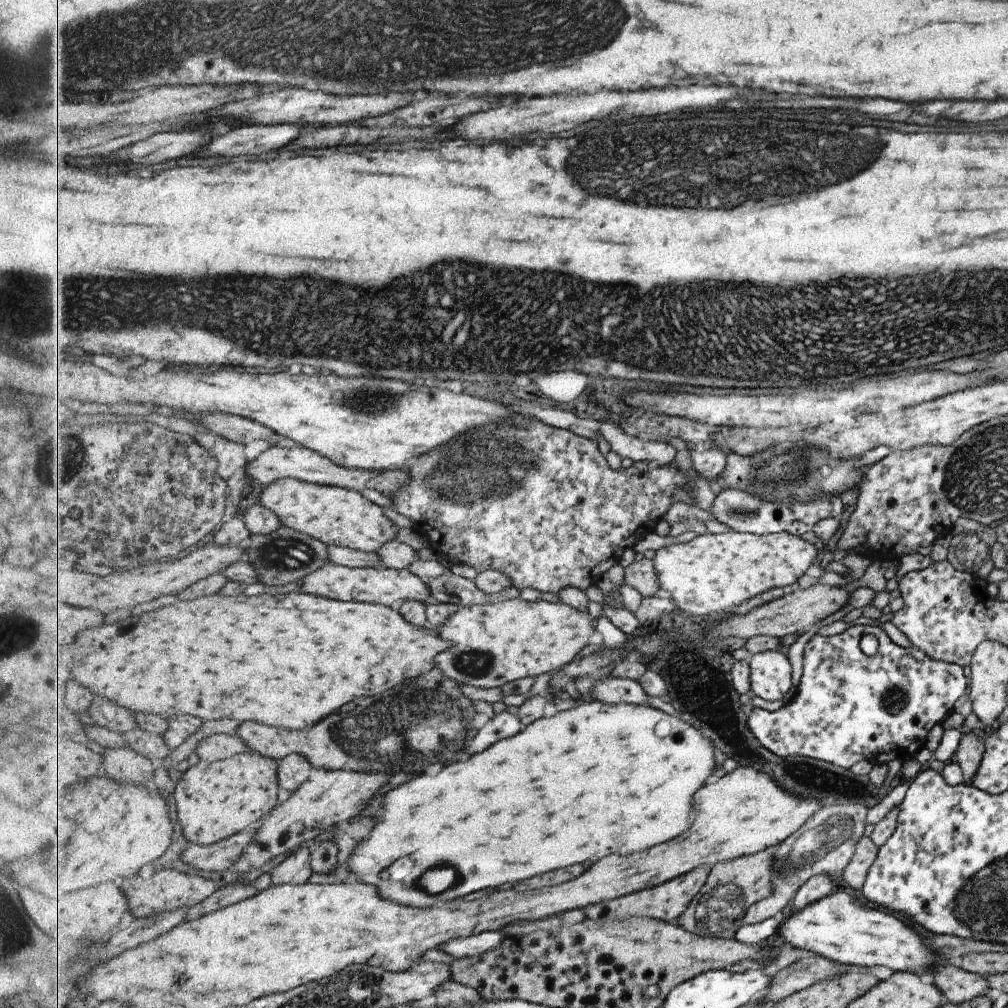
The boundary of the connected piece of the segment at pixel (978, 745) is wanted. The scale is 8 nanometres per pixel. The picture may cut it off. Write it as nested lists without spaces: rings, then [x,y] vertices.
[[[964,730],[955,755],[957,763],[963,770],[964,783],[966,785],[972,784],[974,774],[976,774],[976,770],[978,770],[980,761],[984,756],[984,751],[985,740],[982,733]]]

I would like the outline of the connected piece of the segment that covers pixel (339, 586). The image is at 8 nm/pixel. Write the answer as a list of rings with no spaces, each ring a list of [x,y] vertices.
[[[331,561],[301,582],[306,592],[326,596],[326,598],[336,598],[336,600],[346,600],[346,602],[372,602],[372,604],[392,607],[398,607],[408,600],[418,600],[424,604],[438,603],[438,600],[434,598],[433,590],[430,590],[427,579],[412,574],[408,569],[376,568],[376,566],[354,568]]]

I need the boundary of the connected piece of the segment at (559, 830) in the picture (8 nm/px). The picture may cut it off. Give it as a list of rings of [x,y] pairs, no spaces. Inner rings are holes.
[[[595,699],[574,708],[574,710],[560,711],[560,714],[556,714],[554,718],[542,718],[536,724],[532,724],[528,730],[524,730],[522,734],[498,742],[496,746],[492,746],[490,750],[486,750],[482,754],[476,754],[468,762],[452,764],[444,772],[440,772],[438,776],[422,774],[416,780],[412,780],[410,784],[404,784],[404,786],[392,790],[384,798],[384,808],[380,810],[378,816],[380,822],[374,826],[370,835],[360,842],[358,851],[352,854],[349,859],[350,870],[354,874],[358,874],[362,883],[378,886],[382,898],[386,898],[386,900],[406,904],[406,906],[432,908],[456,900],[458,896],[462,898],[462,896],[472,894],[472,892],[500,888],[504,884],[530,880],[538,874],[546,874],[546,872],[552,872],[552,870],[558,870],[558,868],[570,868],[570,866],[584,864],[584,862],[594,860],[594,858],[610,856],[610,854],[634,854],[634,852],[650,850],[655,846],[674,840],[694,826],[694,822],[696,822],[696,794],[710,782],[712,774],[717,772],[716,768],[718,768],[716,758],[714,758],[714,751],[719,748],[718,744],[714,744],[714,740],[710,740],[710,736],[700,732],[700,728],[684,722],[682,718],[683,716],[676,718],[674,714],[649,705],[632,705],[626,704],[626,702],[606,704],[602,700]],[[444,866],[454,866],[454,868],[460,870],[460,884],[458,884],[456,870],[444,868]]]

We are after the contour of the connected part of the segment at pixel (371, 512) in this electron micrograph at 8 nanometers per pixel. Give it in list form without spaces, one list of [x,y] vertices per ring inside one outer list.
[[[284,478],[262,492],[260,503],[279,514],[287,527],[320,539],[329,547],[336,545],[378,553],[400,534],[400,528],[380,504],[350,488]]]

